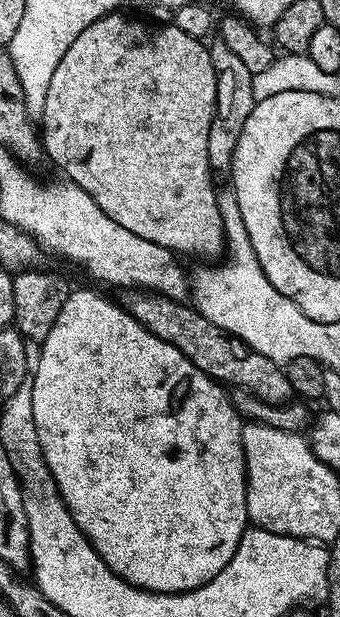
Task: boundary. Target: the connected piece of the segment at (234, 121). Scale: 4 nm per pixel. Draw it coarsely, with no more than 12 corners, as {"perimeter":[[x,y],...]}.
{"perimeter":[[221,38],[209,43],[217,74],[208,158],[229,173],[256,99],[252,72]]}

